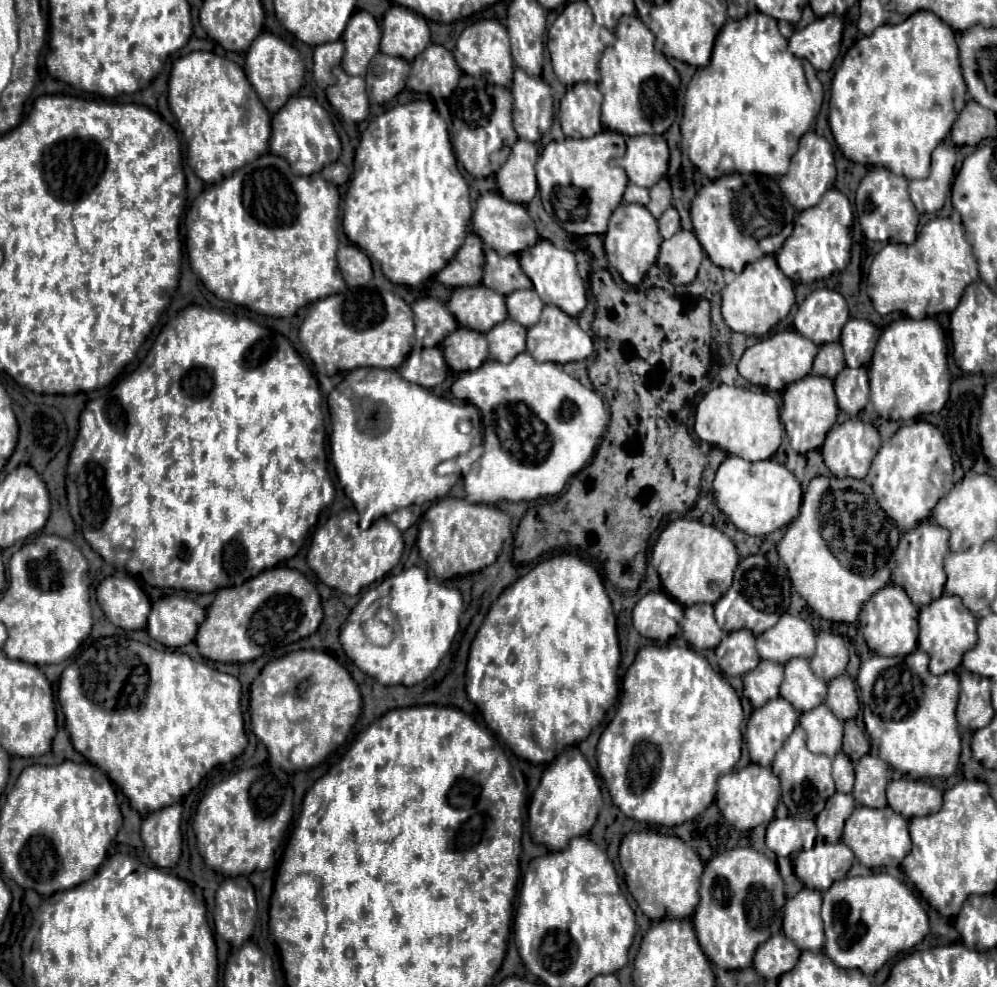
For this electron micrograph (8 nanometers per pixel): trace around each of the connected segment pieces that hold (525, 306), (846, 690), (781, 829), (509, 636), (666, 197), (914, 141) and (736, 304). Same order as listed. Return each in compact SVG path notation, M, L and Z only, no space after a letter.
M515 290L507 298L507 310L509 318L523 324L525 328L531 328L539 322L543 302L539 300L535 290Z
M841 674L831 680L825 704L835 712L835 716L839 716L839 720L855 718L859 712L855 682L847 674Z
M777 818L767 824L767 848L777 856L791 856L803 846L803 836L793 818Z
M563 554L563 556L549 558L545 562L539 562L529 574L521 576L515 584L505 588L501 592L501 596L493 602L491 610L487 612L487 616L485 616L485 620L483 620L481 628L477 630L477 636L471 644L469 662L467 662L466 668L465 688L467 688L470 700L483 712L483 718L485 718L489 730L495 736L499 736L499 740L505 742L513 750L513 754L517 754L519 758L525 758L529 762L537 762L537 764L551 762L565 746L571 746L571 744L585 740L591 734L591 730L603 722L607 710L613 706L615 698L618 698L621 674L626 672L626 668L621 668L621 638L617 632L616 621L611 602L605 594L605 586L601 582L601 576L595 570L595 566L591 562L585 562L585 560L571 556L571 554Z
M663 178L663 180L659 180L659 184L655 184L655 186L649 190L649 194L651 194L651 202L647 204L647 210L649 210L655 218L659 218L659 216L671 206L671 186L669 186L669 182Z
M923 10L897 26L879 26L871 36L861 38L845 54L833 76L828 122L845 158L859 164L885 166L909 180L925 178L929 172L931 152L949 134L955 118L965 106L965 94L967 88L959 68L955 34L933 12Z
M763 256L747 264L747 268L733 282L725 286L721 312L723 320L731 330L747 336L765 336L779 320L783 320L789 314L793 304L795 304L795 294L791 278L783 276L773 256Z

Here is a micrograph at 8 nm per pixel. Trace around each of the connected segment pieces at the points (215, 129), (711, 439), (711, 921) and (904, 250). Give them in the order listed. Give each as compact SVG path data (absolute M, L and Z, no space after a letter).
M191 52L173 64L169 108L187 140L187 162L203 182L219 182L267 152L271 116L257 97L243 68L213 52Z
M721 384L709 390L695 412L695 434L721 450L735 454L747 462L771 458L781 444L783 426L779 422L779 406L765 392Z
M739 846L739 848L727 850L719 856L711 858L701 876L699 894L701 894L701 900L693 914L695 934L697 934L697 940L699 940L705 956L723 970L737 970L737 968L751 966L751 960L755 954L753 950L757 948L757 944L763 942L765 938L781 932L781 910L785 904L781 874L779 874L775 862L771 862L765 854L757 852L751 846L745 846L745 848Z
M935 218L921 228L913 244L887 244L873 260L867 276L867 294L879 314L901 312L913 320L953 312L967 284L975 282L977 260L965 238L963 224Z

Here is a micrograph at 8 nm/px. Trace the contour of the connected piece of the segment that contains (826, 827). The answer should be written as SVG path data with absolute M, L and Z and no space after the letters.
M835 792L835 794L827 800L825 808L821 810L821 814L819 814L817 820L815 820L819 834L821 834L827 842L831 842L831 844L839 842L839 840L841 840L841 834L843 834L843 824L845 824L845 820L847 820L847 816L853 812L855 806L857 806L857 804L855 804L855 798L853 798L851 794Z

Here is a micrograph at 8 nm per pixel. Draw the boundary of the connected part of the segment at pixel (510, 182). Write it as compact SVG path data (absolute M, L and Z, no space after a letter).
M517 140L507 162L497 172L497 186L505 200L527 204L537 194L535 162L539 158L537 144Z

